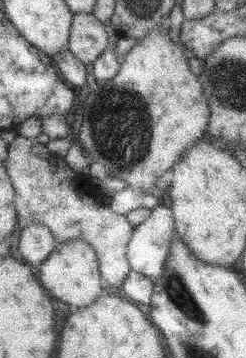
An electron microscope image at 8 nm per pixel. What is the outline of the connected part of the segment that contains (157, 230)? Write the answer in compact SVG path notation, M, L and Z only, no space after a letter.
M161 203L155 206L149 217L134 227L133 235L127 242L125 255L131 271L151 281L161 278L175 233L171 209Z

